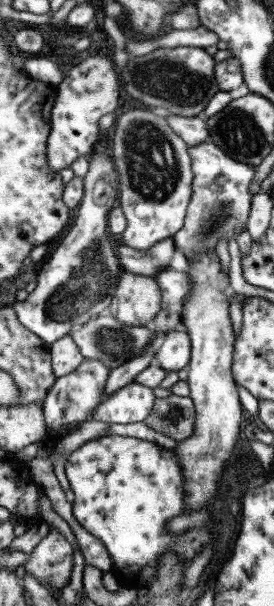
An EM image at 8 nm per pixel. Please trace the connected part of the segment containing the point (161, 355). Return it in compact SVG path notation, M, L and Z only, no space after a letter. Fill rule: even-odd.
M169 331L157 343L153 363L160 369L177 372L189 362L190 348L186 332Z

